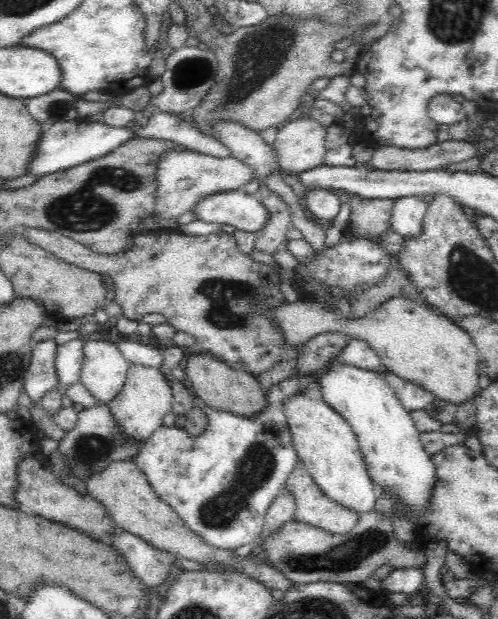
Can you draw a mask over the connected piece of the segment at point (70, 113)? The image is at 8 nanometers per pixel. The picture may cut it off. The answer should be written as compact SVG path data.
M58 88L32 98L25 98L25 105L34 120L40 123L40 130L46 130L57 122L77 121L76 103L78 96Z

